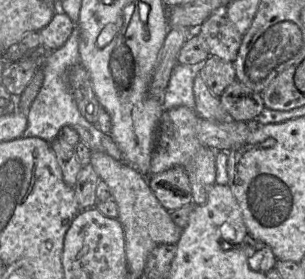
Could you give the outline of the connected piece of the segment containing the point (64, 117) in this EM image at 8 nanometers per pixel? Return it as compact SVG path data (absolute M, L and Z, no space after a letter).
M75 24L65 44L59 49L48 52L42 60L41 66L44 73L42 86L29 108L27 126L22 137L38 137L51 143L58 138L62 127L70 126L78 133L80 141L84 142L91 152L101 151L115 160L125 162L121 151L110 134L101 132L96 125L88 122L79 112L68 86L68 71L76 64L80 64L80 55L79 29Z

